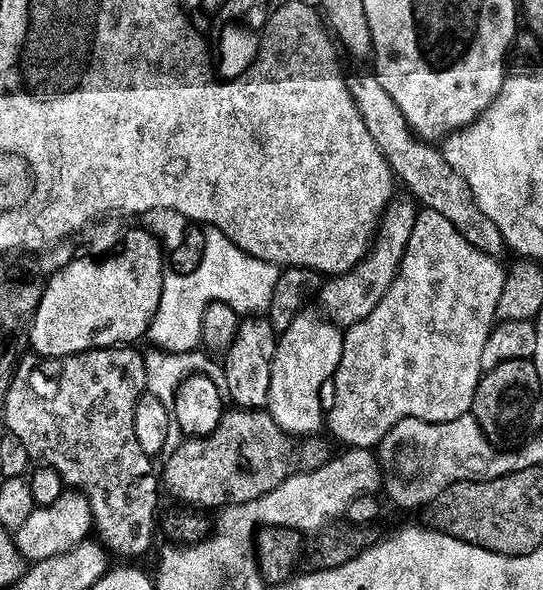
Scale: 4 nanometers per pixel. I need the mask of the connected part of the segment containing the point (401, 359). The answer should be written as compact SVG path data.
M425 209L425 212L422 213L421 216L418 217L417 220L412 220L411 226L407 231L407 242L405 245L405 256L403 256L401 261L401 267L397 271L397 276L394 277L394 281L392 285L387 289L385 296L381 301L377 304L374 311L370 313L365 320L360 320L358 323L354 323L353 326L350 326L348 330L344 332L344 345L342 349L342 360L339 361L338 369L336 373L334 373L333 378L331 380L331 388L333 387L333 403L337 407L328 408L327 411L327 423L337 429L338 435L341 437L342 441L345 442L344 446L346 448L372 448L374 445L380 444L381 440L385 438L386 435L389 434L390 431L393 430L393 427L397 425L399 422L406 421L420 421L422 424L430 425L429 423L445 423L444 425L453 425L458 422L457 419L460 415L469 415L473 409L473 402L475 401L475 397L477 396L477 390L479 389L479 385L481 384L481 376L483 374L483 348L487 345L487 337L492 333L493 328L495 326L495 320L497 319L497 310L499 309L499 297L503 297L503 289L505 288L505 277L507 274L506 268L503 266L501 268L500 258L486 255L484 251L480 251L480 249L472 243L467 237L463 237L463 233L460 231L455 224L445 216L442 211L436 209Z

